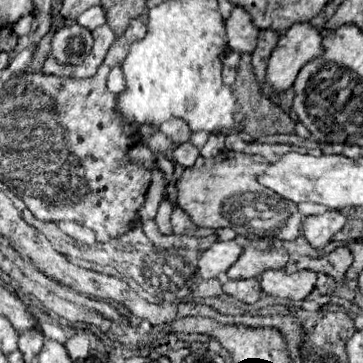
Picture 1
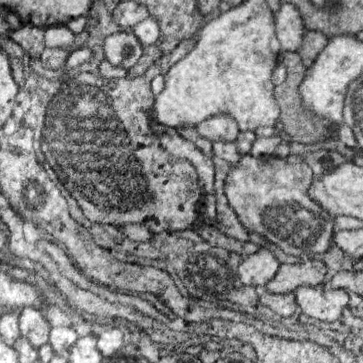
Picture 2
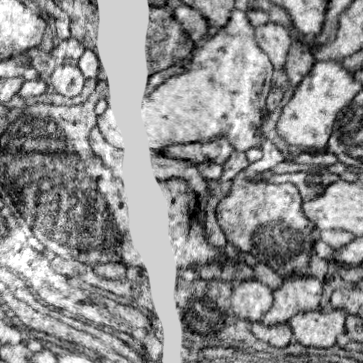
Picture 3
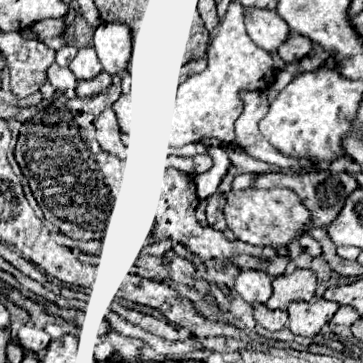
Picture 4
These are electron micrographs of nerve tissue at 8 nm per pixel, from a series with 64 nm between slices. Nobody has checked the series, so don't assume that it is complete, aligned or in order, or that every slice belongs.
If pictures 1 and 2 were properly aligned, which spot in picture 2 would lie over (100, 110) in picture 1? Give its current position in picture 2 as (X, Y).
(145, 109)

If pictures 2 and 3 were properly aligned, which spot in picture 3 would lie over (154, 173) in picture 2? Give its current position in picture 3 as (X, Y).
(111, 205)

